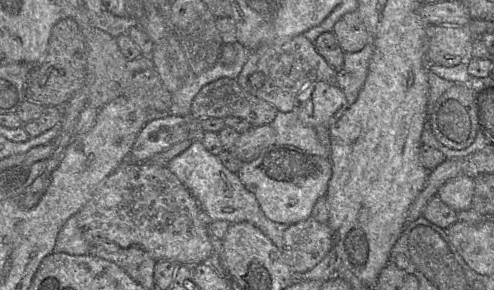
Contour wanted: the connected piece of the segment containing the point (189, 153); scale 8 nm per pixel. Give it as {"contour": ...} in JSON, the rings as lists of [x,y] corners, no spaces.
{"contour":[[[195,140],[182,153],[166,165],[198,202],[202,214],[208,221],[226,221],[229,224],[249,222],[260,229],[280,250],[284,245],[284,231],[289,226],[268,219],[262,212],[253,193],[248,191],[236,173],[230,172],[218,159]]]}

